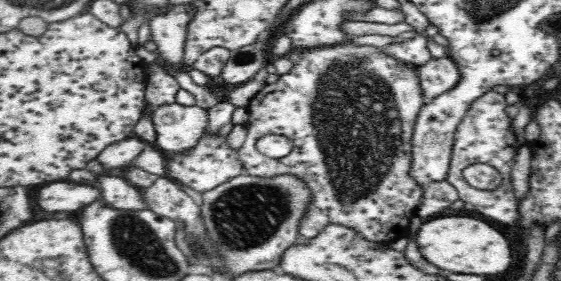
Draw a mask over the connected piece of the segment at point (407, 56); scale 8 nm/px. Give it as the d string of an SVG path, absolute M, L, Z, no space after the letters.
M429 25L426 29L426 33L422 36L415 35L410 40L405 40L401 43L389 44L385 48L385 52L393 54L395 58L414 64L415 66L423 66L429 60L433 59L433 55L427 48L426 37L430 37L438 33L437 28L434 25Z

